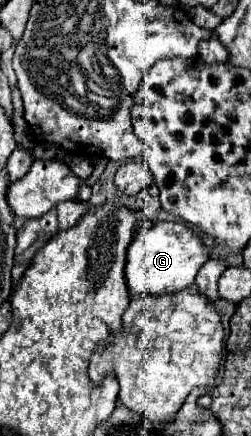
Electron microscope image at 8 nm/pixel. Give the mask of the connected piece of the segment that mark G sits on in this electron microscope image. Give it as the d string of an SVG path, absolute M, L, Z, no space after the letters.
M158 222L150 230L138 232L132 244L128 246L126 268L124 268L128 294L134 300L142 294L162 296L162 294L180 292L182 288L194 284L196 272L202 268L206 260L208 260L208 252L192 230L176 222Z

